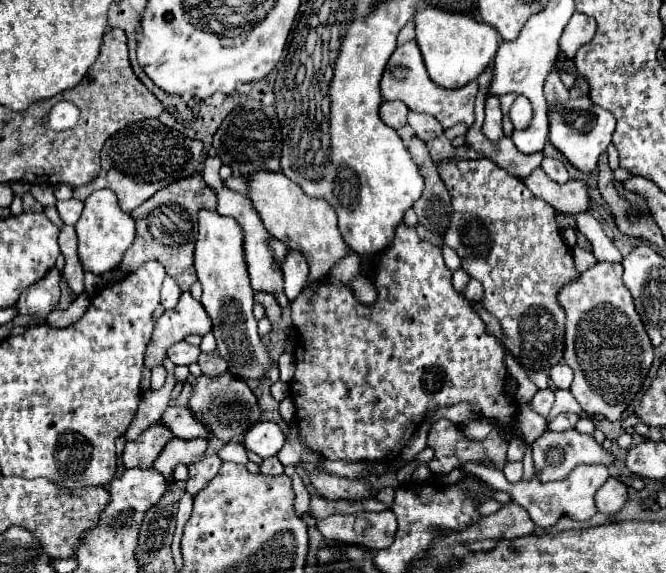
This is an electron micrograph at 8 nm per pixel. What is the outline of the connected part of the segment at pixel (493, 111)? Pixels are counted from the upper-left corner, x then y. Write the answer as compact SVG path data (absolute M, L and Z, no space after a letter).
M492 97L492 101L486 101L486 121L482 125L482 133L490 141L498 141L504 135L502 133L502 111L500 111L498 97Z

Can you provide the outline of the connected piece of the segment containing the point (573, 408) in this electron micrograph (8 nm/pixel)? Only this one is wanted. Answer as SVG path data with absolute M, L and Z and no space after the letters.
M556 390L555 402L549 415L546 417L546 420L550 423L557 415L566 412L573 412L579 416L589 416L582 410L581 406L569 390Z

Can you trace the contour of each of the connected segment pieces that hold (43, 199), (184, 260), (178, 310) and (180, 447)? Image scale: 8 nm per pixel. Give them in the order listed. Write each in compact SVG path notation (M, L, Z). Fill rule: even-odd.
M34 185L32 189L30 189L30 193L36 197L36 201L40 201L44 207L46 205L56 205L56 197L54 197L54 193L52 193L52 187L48 187L48 185Z
M194 173L194 177L184 177L182 181L174 181L166 189L160 189L150 197L150 201L142 203L132 213L136 215L136 239L130 249L124 253L120 263L120 271L132 273L146 261L158 261L164 265L166 273L178 283L180 291L188 291L196 281L194 269L194 243L198 235L198 209L216 209L218 199L214 197L214 189L202 181L202 173Z
M182 293L178 305L158 319L154 337L146 349L144 367L154 369L162 365L164 353L172 343L182 341L186 335L206 335L212 331L210 317L206 315L200 301L196 301L190 293Z
M172 439L170 443L166 443L166 449L162 449L162 453L158 455L158 461L154 461L154 469L158 469L166 481L168 487L172 485L172 473L174 467L178 463L190 465L196 463L208 449L208 439Z

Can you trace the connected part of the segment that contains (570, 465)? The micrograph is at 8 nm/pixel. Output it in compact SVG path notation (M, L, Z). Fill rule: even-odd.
M546 429L536 439L536 443L532 445L532 457L534 457L534 467L536 467L536 473L538 473L538 479L542 483L558 481L562 477L568 477L568 473L580 463L610 465L614 461L614 457L608 451L604 451L602 445L598 445L592 435L582 435L574 429L570 429L570 431L550 431L550 429Z

